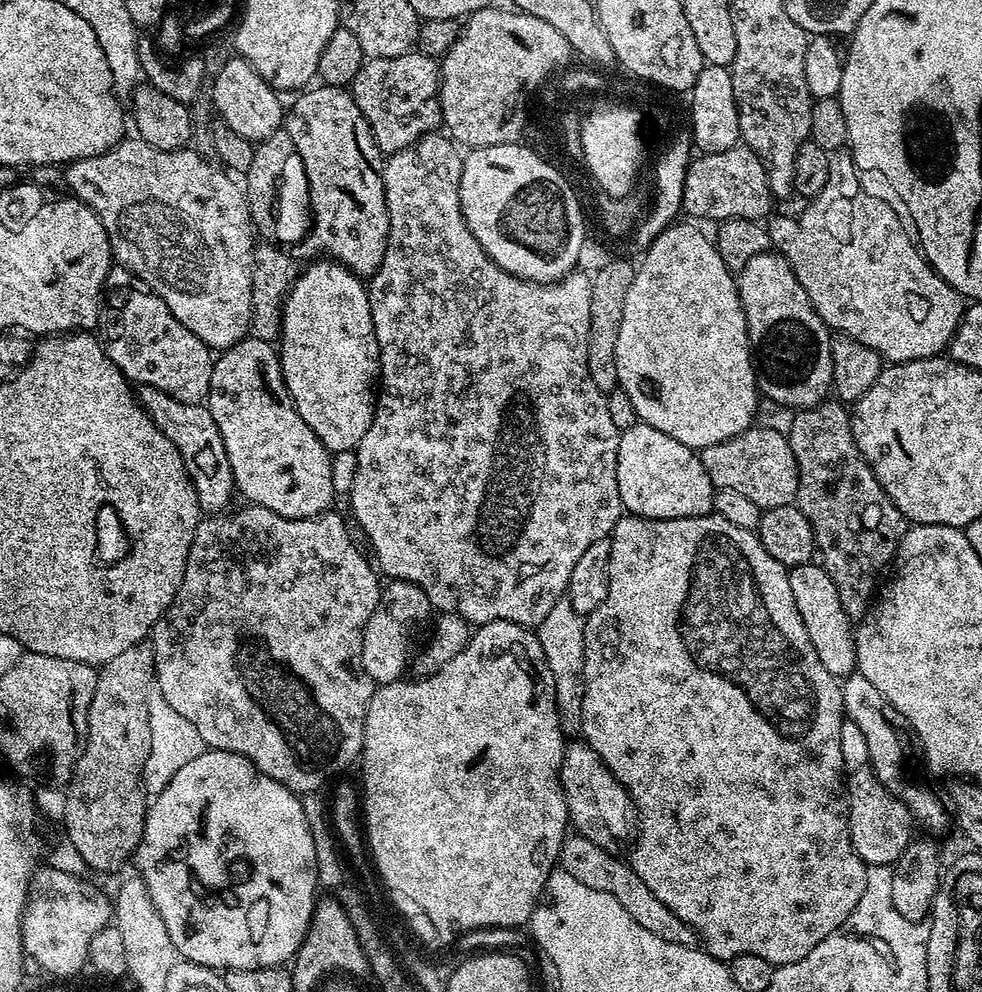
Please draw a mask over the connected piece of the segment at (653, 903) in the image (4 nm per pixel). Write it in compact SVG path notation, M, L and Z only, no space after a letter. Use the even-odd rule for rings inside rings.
M568 834L565 835L560 847L558 864L566 874L571 874L578 878L578 882L590 886L590 890L614 894L614 898L618 898L618 902L628 911L630 918L634 918L638 926L650 930L650 934L658 934L658 938L666 938L666 942L674 942L678 946L697 947L698 937L694 929L682 922L682 918L678 918L674 910L662 906L662 902L658 902L658 898L650 894L650 886L646 886L646 882L642 882L642 878L638 878L638 874L634 874L631 867L625 861L623 864L616 856L618 855L603 849L602 846L596 846L588 838Z

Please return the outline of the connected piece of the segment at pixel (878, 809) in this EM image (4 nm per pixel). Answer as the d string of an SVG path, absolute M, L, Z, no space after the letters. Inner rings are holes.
M871 767L854 768L847 773L846 811L848 814L848 833L858 858L862 858L865 865L868 866L873 864L895 865L913 839L912 828L914 829L914 821L903 802L894 794L890 794L890 790L886 790L886 786L882 786L882 782L878 782L878 778L872 773Z

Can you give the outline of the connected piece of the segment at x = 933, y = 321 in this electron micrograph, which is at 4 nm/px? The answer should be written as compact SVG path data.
M837 150L829 152L828 161L830 162L830 175L826 178L826 186L822 186L819 194L811 197L811 199L805 203L808 205L801 210L800 217L798 217L797 220L792 216L773 215L771 217L771 220L773 219L772 224L769 223L767 225L767 230L772 239L772 248L775 249L779 255L787 258L788 264L794 270L798 282L802 286L802 290L806 290L806 298L810 298L814 310L822 318L822 322L828 325L829 329L854 338L858 342L862 342L862 346L870 346L870 350L877 352L888 364L901 364L902 362L910 362L911 360L921 360L922 358L941 355L941 353L951 345L952 335L956 332L956 327L959 326L960 319L964 316L964 309L966 307L965 297L961 296L958 290L954 290L954 286L950 286L950 282L946 282L934 271L923 252L920 251L917 241L910 235L901 213L899 211L896 213L882 197L875 196L872 192L867 192L867 190L860 185L862 176L857 169L856 163L852 160L851 151Z

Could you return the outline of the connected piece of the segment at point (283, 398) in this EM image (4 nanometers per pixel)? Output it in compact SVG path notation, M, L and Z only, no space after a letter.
M245 338L238 341L233 348L223 349L223 351L215 357L212 366L206 407L210 410L214 422L218 422L218 434L222 434L222 442L226 446L226 458L230 458L230 470L234 474L236 492L239 493L239 495L244 495L245 498L248 499L245 501L247 501L249 505L257 504L266 510L274 510L274 514L278 514L282 518L310 518L311 516L317 516L318 514L329 511L329 509L333 507L332 500L334 500L336 492L331 482L332 456L328 451L328 447L318 438L318 434L314 434L314 430L310 430L310 426L306 426L302 414L298 414L298 410L294 406L292 396L288 392L284 375L280 369L280 357L277 349L273 347L271 343L258 341L253 338Z

